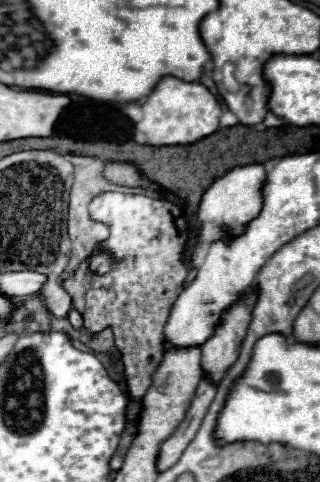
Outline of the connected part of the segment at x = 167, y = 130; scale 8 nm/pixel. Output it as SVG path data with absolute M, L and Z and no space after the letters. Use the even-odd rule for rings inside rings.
M165 76L145 100L141 110L143 120L137 124L137 130L141 130L153 146L193 144L195 140L219 130L221 104L201 82L185 82L175 76Z

